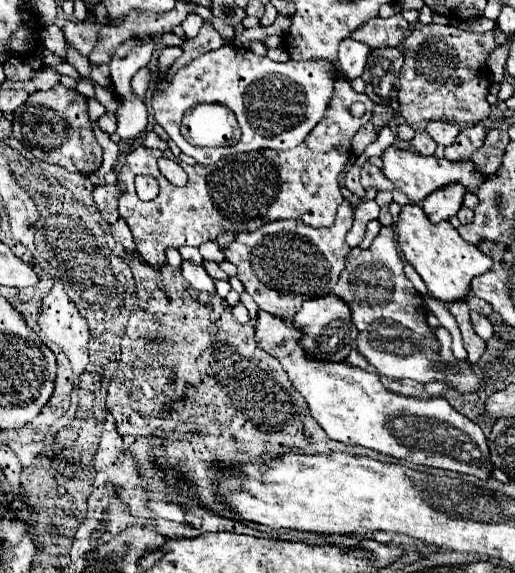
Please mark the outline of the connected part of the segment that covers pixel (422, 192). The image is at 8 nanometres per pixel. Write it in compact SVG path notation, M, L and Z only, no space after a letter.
M389 146L383 154L381 154L381 162L383 162L383 174L395 184L397 190L401 190L411 202L421 202L423 198L427 198L433 190L443 188L451 182L461 182L467 190L477 192L477 188L483 184L483 176L481 172L477 172L473 168L473 162L467 164L453 164L449 160L437 160L435 156L421 156L417 152L411 150L401 150L395 146Z

